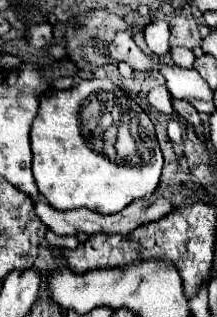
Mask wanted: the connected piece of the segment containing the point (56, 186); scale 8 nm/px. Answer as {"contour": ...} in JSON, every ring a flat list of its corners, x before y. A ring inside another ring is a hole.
{"contour":[[83,80,71,90,47,90,39,100,39,112,31,126,33,176,45,200,59,210,89,208,101,214,121,212,127,204,151,198,159,184,163,154,159,150,149,116,119,88,107,86,103,80],[89,96,101,96,101,102,115,112,115,118,129,122,131,136,139,144,139,164,111,162,97,150,91,150,85,136,79,132,79,108]]}

